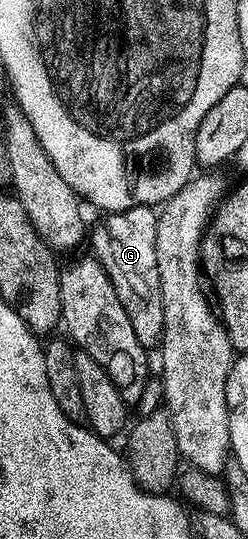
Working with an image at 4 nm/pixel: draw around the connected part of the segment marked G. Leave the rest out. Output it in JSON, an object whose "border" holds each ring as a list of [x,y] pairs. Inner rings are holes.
{"border":[[[139,204],[136,208],[112,212],[102,218],[104,220],[89,232],[89,244],[91,240],[91,248],[95,251],[92,252],[94,259],[99,261],[105,274],[109,274],[117,290],[117,298],[121,298],[121,306],[125,306],[125,314],[129,314],[129,322],[133,325],[133,334],[137,334],[137,342],[141,342],[145,349],[158,349],[163,343],[165,306],[155,253],[155,227],[159,221],[156,209]]]}

